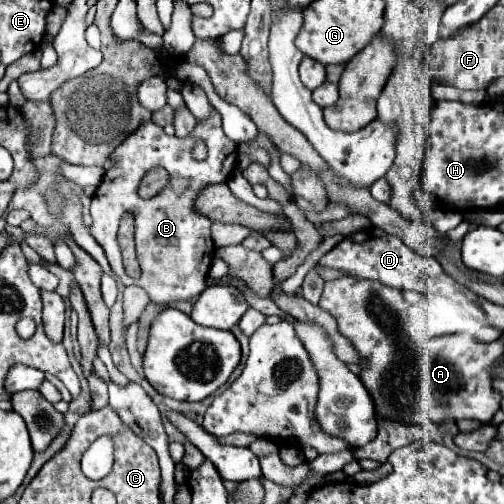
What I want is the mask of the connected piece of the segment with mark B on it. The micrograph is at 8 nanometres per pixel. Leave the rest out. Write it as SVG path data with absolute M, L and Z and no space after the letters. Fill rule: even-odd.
M212 111L212 115L204 123L198 123L194 135L190 135L188 139L168 137L160 125L146 121L132 135L128 135L128 139L120 147L116 147L116 151L108 157L112 161L112 167L106 171L102 183L92 197L90 215L94 223L90 227L90 233L104 247L114 273L122 279L124 285L138 285L146 289L152 303L160 305L170 301L188 301L204 291L204 279L208 277L216 247L210 237L212 223L208 223L206 217L194 211L194 199L200 187L206 187L210 183L222 183L230 177L238 161L236 149L238 145L232 143L222 131L218 111ZM196 141L202 141L208 147L208 157L204 161L198 161L192 155ZM154 167L164 167L170 173L170 193L142 199L138 195L138 185L142 177ZM126 213L134 215L136 255L142 269L142 275L138 279L128 277L122 265L118 225Z

